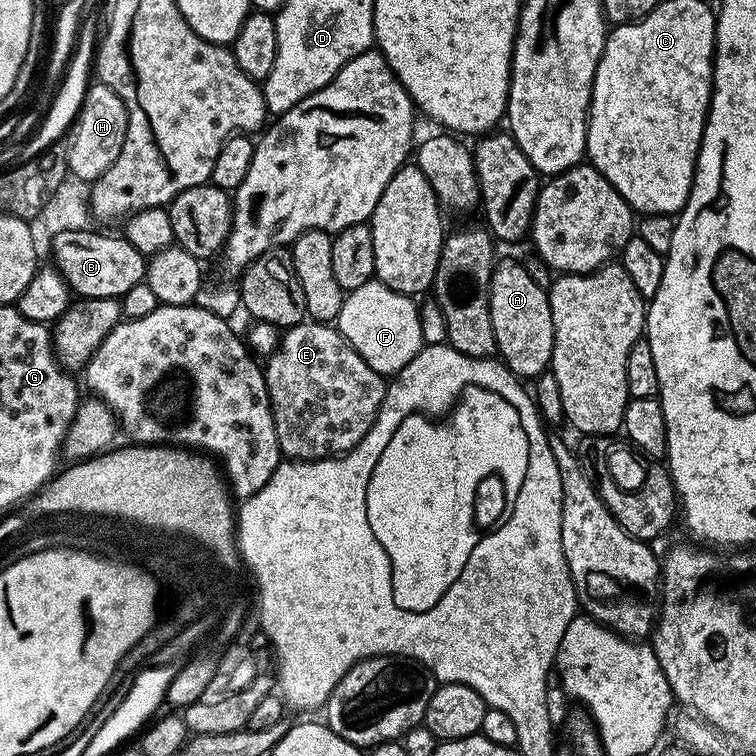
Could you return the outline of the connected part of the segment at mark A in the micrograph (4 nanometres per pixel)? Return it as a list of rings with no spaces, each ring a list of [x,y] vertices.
[[[499,261],[493,267],[488,283],[488,313],[499,355],[513,374],[518,378],[535,378],[549,371],[554,330],[548,294],[545,285],[540,285],[518,261]]]

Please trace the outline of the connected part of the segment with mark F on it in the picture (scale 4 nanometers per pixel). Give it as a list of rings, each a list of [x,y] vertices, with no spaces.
[[[373,278],[358,286],[344,297],[344,305],[334,321],[335,327],[354,346],[354,350],[371,368],[381,374],[401,372],[415,358],[424,344],[422,326],[420,325],[420,310],[417,301],[410,296],[404,296],[388,289],[384,284]]]

